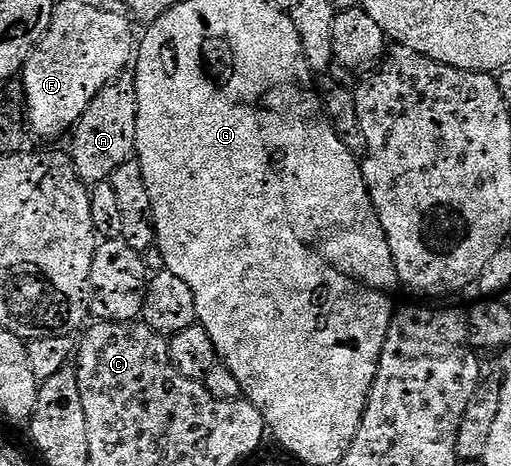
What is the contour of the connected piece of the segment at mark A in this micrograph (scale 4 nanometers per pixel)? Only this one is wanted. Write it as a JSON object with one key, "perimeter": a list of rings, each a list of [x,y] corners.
{"perimeter":[[[120,76],[110,82],[92,100],[78,126],[74,127],[75,139],[71,142],[71,162],[79,173],[76,174],[78,181],[84,184],[106,183],[111,173],[121,168],[121,164],[132,161],[137,136],[137,120],[135,119],[137,104],[134,100],[137,82],[134,77],[127,77]]]}

